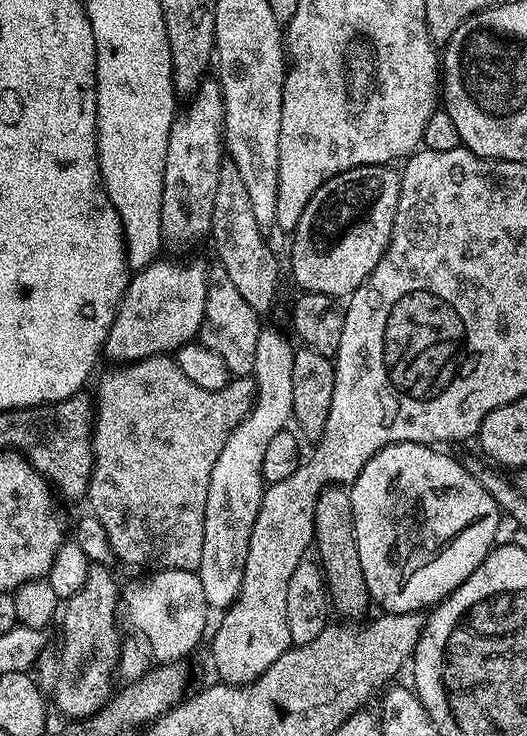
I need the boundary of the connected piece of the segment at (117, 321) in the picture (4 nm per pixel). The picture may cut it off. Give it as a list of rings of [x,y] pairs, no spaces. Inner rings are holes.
[[[157,259],[139,269],[129,279],[128,288],[120,299],[103,351],[103,355],[109,356],[117,365],[175,353],[177,348],[193,343],[200,335],[206,310],[209,269],[204,269],[196,260],[189,264],[175,264],[164,259]]]

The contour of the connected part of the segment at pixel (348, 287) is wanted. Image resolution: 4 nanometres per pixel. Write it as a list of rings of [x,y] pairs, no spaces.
[[[367,164],[346,170],[330,178],[310,198],[292,240],[292,276],[297,289],[337,298],[351,296],[378,266],[394,230],[394,214],[398,214],[400,172],[386,164]]]

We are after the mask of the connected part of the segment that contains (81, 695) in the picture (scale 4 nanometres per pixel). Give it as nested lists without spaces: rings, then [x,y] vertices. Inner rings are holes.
[[[89,563],[88,573],[86,574],[86,582],[82,586],[82,590],[78,590],[78,594],[73,596],[66,601],[62,608],[62,620],[64,616],[64,658],[60,666],[60,678],[56,682],[56,704],[54,700],[54,708],[61,712],[64,716],[74,716],[80,718],[84,715],[87,717],[89,714],[95,713],[97,709],[101,707],[109,699],[110,692],[108,694],[108,687],[112,684],[112,674],[120,667],[120,657],[122,655],[122,649],[120,649],[120,628],[116,625],[116,612],[118,616],[118,609],[122,604],[122,588],[121,585],[116,585],[116,576],[112,573],[113,569],[107,564],[93,564]]]

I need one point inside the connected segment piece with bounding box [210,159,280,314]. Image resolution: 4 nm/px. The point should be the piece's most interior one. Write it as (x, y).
(248, 260)

